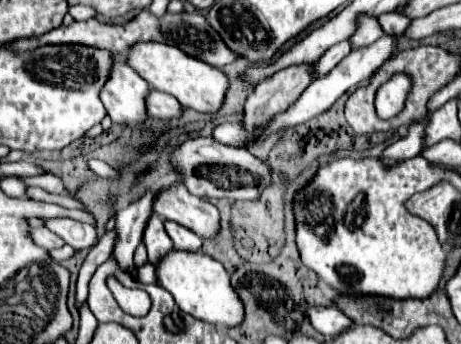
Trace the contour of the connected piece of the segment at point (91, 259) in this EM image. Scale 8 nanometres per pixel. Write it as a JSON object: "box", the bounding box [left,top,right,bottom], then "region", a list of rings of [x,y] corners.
{"box":[76,231,116,309],"region":[[[114,231],[104,233],[104,237],[86,255],[86,259],[82,263],[82,269],[80,269],[80,275],[78,275],[78,285],[76,285],[76,309],[80,309],[86,303],[86,299],[88,299],[88,283],[90,283],[94,271],[98,269],[98,265],[102,265],[110,257],[110,253],[114,249],[114,241],[116,241]]]}

